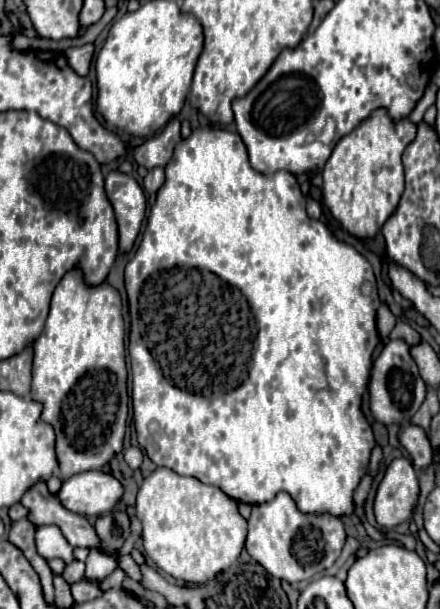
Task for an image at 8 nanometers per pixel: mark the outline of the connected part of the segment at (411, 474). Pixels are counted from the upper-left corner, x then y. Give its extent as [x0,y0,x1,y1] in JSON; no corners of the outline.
[374,457,418,527]

